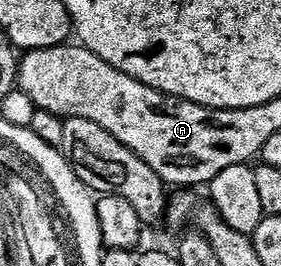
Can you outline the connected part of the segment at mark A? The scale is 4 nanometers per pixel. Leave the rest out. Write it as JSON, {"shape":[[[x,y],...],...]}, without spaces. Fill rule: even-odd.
{"shape":[[[63,44],[43,50],[25,51],[18,62],[16,86],[31,97],[39,110],[57,114],[63,120],[79,118],[92,120],[92,124],[100,124],[104,132],[116,136],[120,144],[124,144],[133,154],[140,156],[140,160],[144,160],[148,168],[152,168],[152,172],[160,175],[163,182],[171,187],[178,186],[174,188],[205,187],[216,176],[220,176],[224,168],[253,163],[260,154],[259,108],[214,110],[211,106],[171,98],[170,95],[162,94],[140,80],[112,68],[112,64],[100,60],[100,56],[96,56],[81,44]]]}

